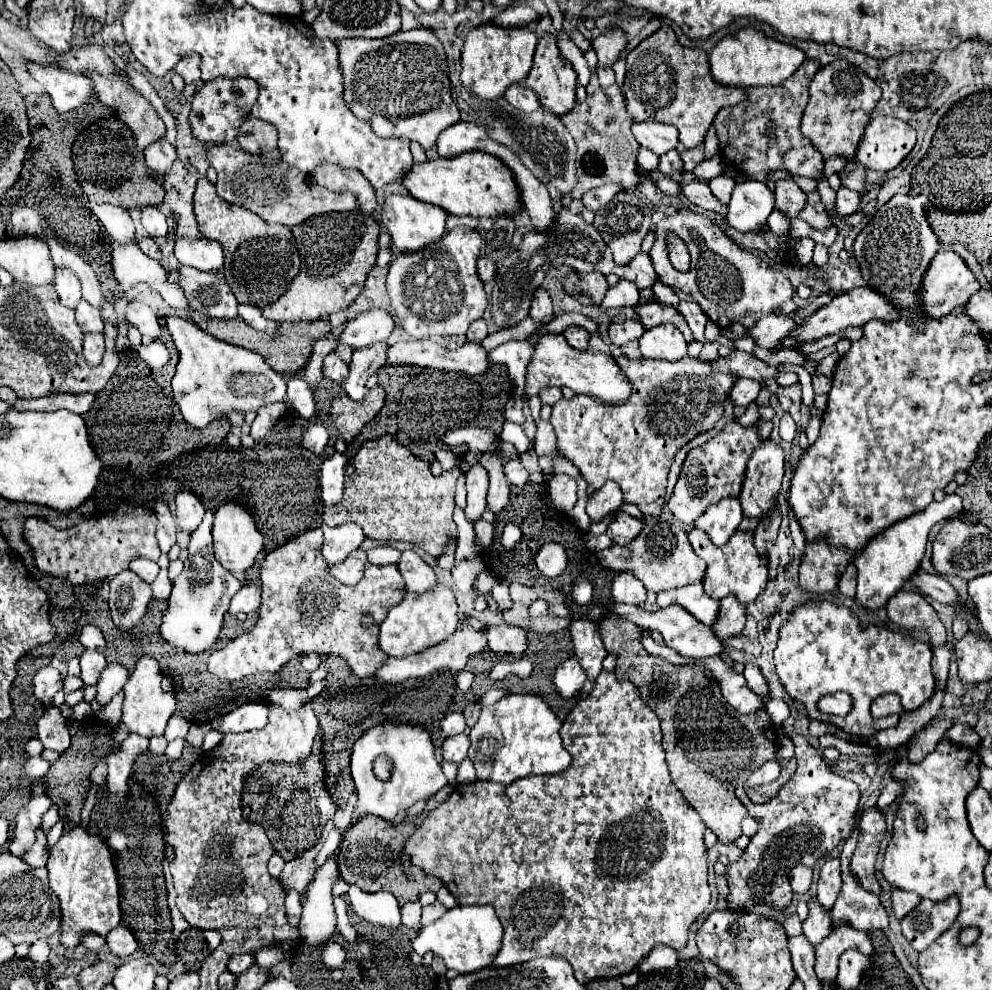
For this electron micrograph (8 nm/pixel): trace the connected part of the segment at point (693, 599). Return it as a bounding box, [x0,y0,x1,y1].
[658,581,720,625]

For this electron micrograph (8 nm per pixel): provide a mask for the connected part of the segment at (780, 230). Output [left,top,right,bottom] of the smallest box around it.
[768,209,790,235]

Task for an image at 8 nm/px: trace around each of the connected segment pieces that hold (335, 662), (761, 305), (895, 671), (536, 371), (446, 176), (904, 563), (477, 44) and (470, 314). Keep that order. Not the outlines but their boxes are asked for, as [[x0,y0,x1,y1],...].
[[312,656,480,805],[650,209,794,327],[774,601,934,737],[522,335,630,403],[404,153,524,219],[854,495,962,611],[462,25,538,101],[386,225,488,339]]

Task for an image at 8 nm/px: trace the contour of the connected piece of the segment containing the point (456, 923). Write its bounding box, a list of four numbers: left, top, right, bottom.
[412,905,502,973]

